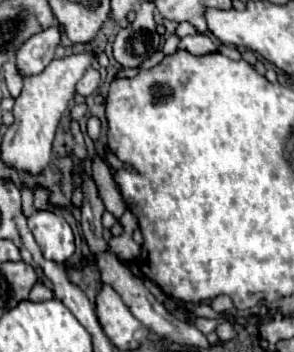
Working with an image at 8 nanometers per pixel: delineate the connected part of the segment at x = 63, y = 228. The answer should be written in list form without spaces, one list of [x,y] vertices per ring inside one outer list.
[[[51,210],[34,212],[28,218],[28,226],[48,260],[66,262],[74,254],[74,236],[64,216]]]

